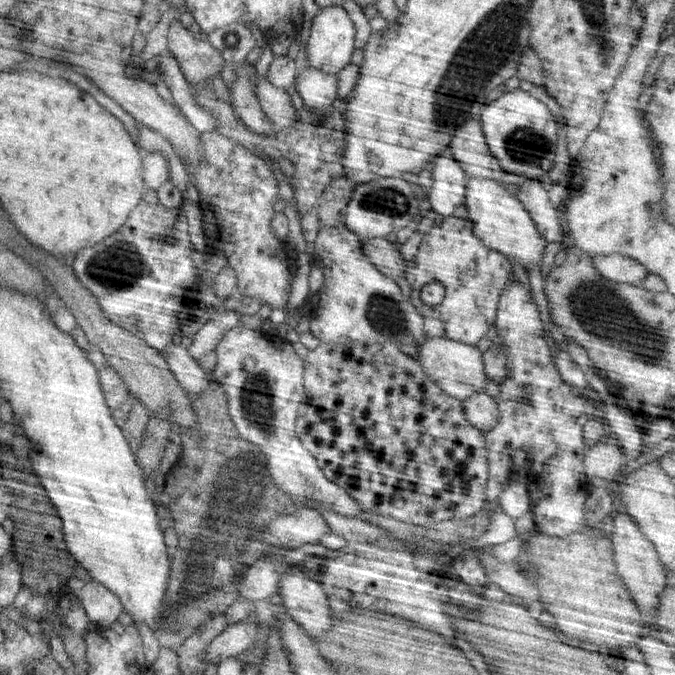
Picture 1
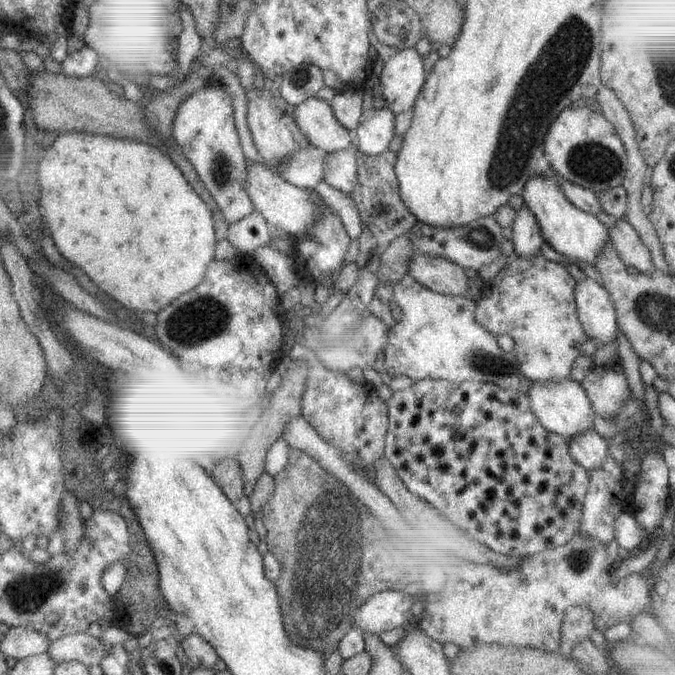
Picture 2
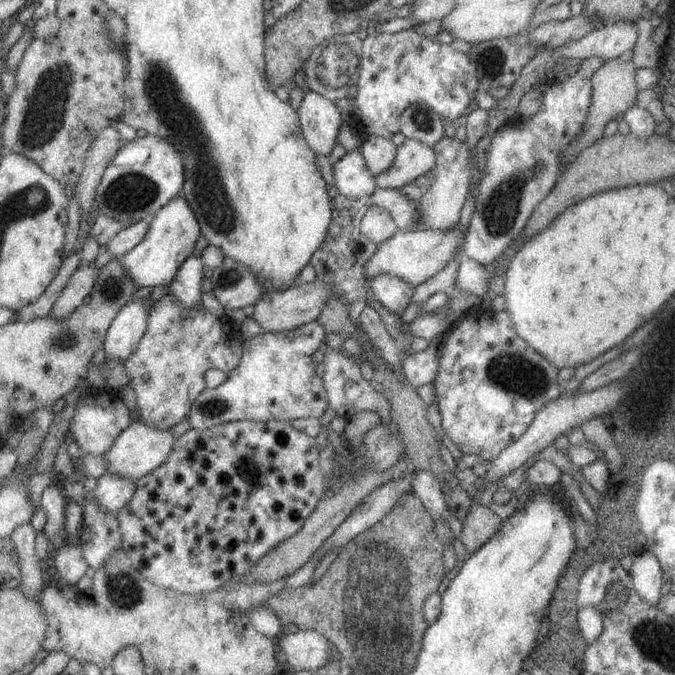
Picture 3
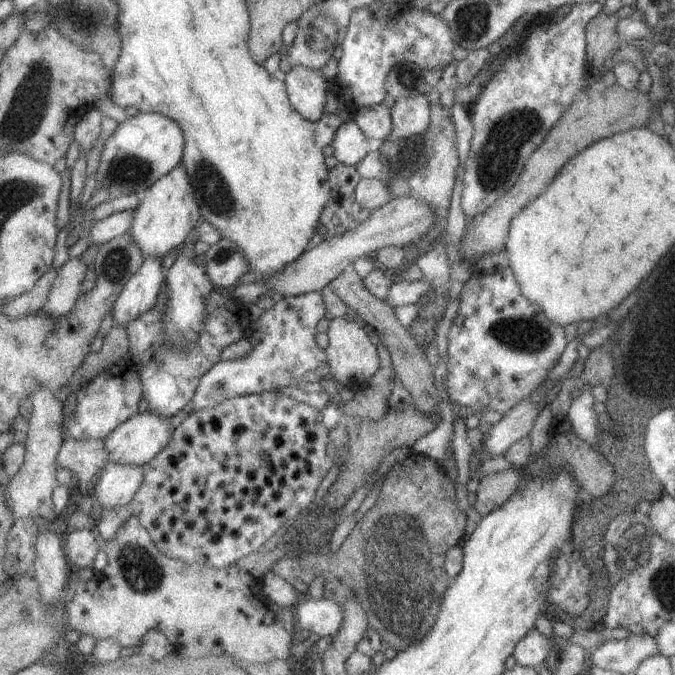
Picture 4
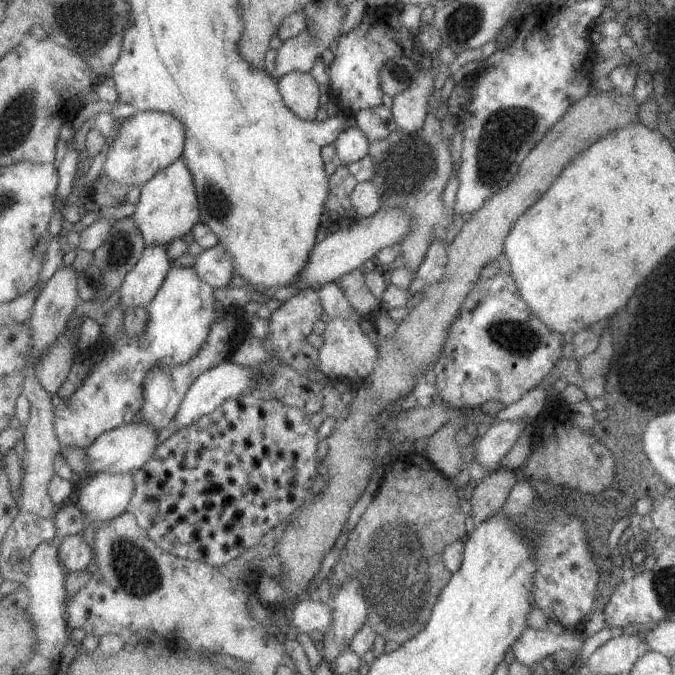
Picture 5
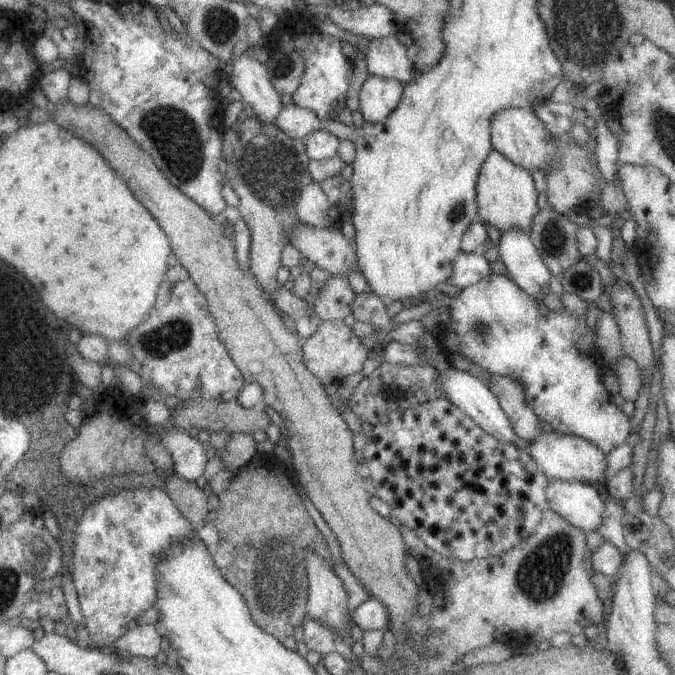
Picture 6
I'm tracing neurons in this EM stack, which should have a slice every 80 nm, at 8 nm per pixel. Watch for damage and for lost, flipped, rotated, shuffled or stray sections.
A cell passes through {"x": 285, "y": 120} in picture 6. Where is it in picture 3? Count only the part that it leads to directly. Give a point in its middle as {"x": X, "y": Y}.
{"x": 379, "y": 153}

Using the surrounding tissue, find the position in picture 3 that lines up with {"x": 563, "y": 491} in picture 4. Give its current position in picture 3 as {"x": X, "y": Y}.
{"x": 545, "y": 538}

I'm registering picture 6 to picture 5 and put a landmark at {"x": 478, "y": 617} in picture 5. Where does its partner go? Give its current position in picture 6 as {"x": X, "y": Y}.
{"x": 196, "y": 617}

